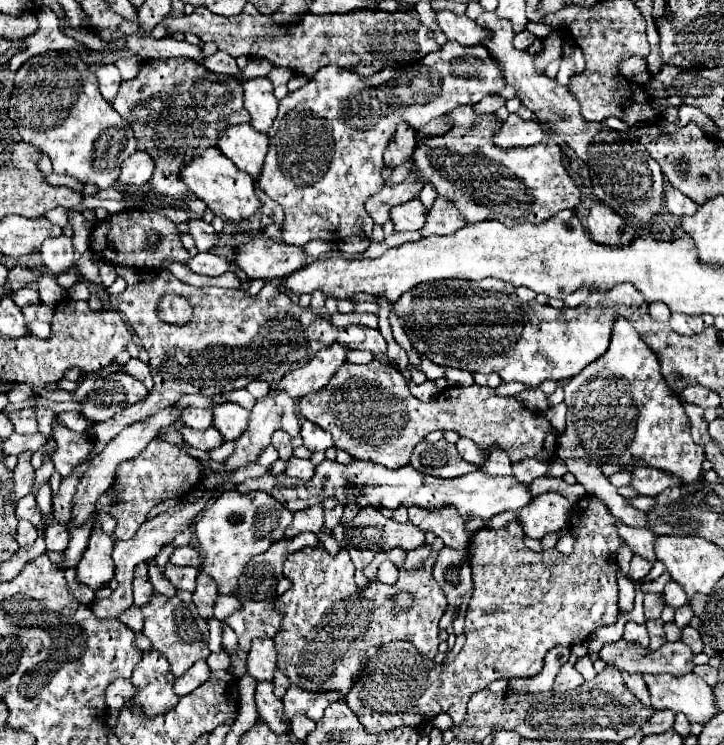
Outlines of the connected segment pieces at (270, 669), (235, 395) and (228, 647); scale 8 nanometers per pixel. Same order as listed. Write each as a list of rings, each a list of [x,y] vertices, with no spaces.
[[[272,638],[252,640],[252,648],[248,652],[248,674],[260,680],[272,680],[276,670],[276,652]]]
[[[242,388],[242,390],[232,390],[232,392],[228,394],[228,402],[236,402],[236,404],[244,406],[246,410],[252,410],[254,404],[256,404],[256,400],[254,400],[244,388]]]
[[[224,624],[224,634],[222,634],[222,638],[224,638],[224,650],[228,652],[228,654],[234,654],[236,650],[238,650],[238,638],[236,638],[236,634],[234,634],[234,630],[230,628],[230,626],[226,626]]]

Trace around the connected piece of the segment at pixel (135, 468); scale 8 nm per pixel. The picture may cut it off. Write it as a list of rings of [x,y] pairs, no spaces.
[[[154,438],[146,446],[146,450],[142,450],[134,460],[126,460],[122,464],[118,464],[112,488],[106,490],[98,498],[96,510],[108,512],[110,516],[116,518],[116,528],[114,528],[116,540],[130,540],[130,538],[134,538],[136,530],[146,522],[146,514],[150,512],[150,508],[154,504],[158,504],[162,500],[178,498],[178,496],[182,498],[184,494],[188,494],[190,488],[200,484],[202,468],[196,468],[198,464],[200,462],[194,456],[186,454],[178,446]]]

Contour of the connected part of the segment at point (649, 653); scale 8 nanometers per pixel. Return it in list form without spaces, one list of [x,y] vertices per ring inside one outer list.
[[[618,640],[612,644],[606,644],[600,650],[600,660],[604,660],[610,666],[616,666],[622,672],[634,674],[674,674],[674,676],[682,676],[692,672],[694,664],[692,664],[692,652],[686,644],[678,642],[666,642],[662,648],[658,650],[650,650],[644,648],[640,644],[634,642],[626,642],[626,640]]]

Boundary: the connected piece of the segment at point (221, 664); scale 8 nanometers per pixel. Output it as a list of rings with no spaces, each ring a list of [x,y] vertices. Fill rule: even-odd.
[[[222,650],[222,652],[216,652],[216,654],[210,654],[208,656],[208,666],[212,672],[218,672],[218,670],[228,670],[230,668],[230,656]]]

